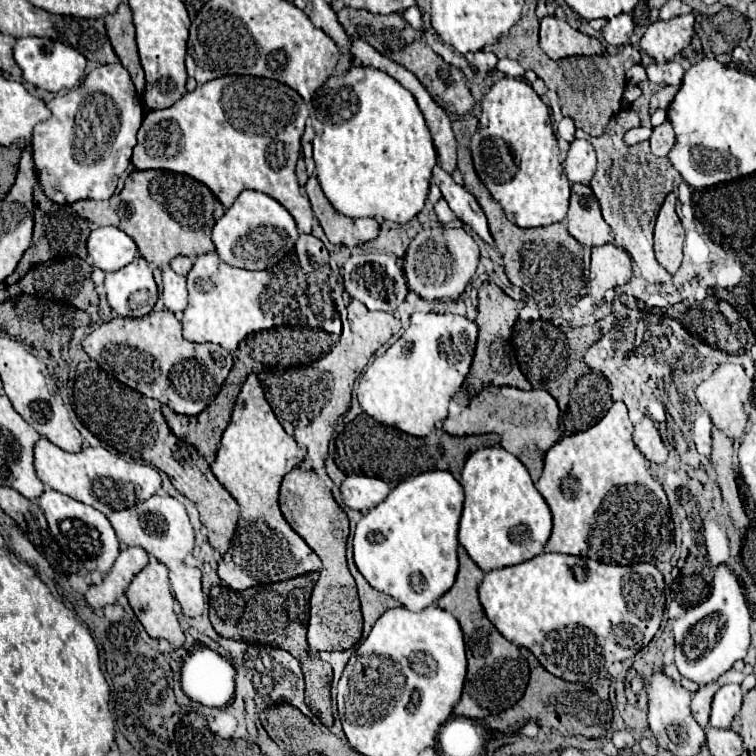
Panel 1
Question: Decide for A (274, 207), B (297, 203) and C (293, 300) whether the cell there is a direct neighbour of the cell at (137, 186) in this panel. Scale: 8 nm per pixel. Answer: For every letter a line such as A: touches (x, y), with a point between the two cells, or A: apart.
A: touches (211, 237)
B: touches (183, 174)
C: touches (204, 254)

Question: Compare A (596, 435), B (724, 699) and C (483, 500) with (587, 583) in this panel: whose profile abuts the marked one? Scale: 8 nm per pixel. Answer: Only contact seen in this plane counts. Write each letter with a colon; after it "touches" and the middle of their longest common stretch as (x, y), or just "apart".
A: touches (597, 559)
B: apart
C: touches (514, 564)

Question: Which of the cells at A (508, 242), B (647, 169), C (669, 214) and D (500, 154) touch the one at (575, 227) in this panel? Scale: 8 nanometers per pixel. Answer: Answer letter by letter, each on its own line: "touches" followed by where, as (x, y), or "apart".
A: touches (573, 237)
B: touches (600, 211)
C: apart
D: touches (569, 202)

